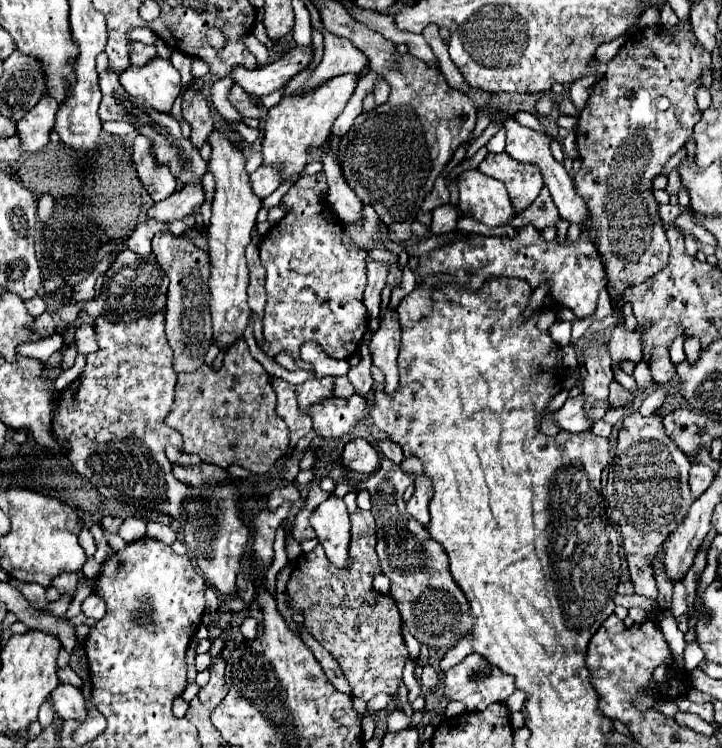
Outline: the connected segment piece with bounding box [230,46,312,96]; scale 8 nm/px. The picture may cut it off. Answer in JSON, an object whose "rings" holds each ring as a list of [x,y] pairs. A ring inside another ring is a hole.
{"rings":[[[292,48],[288,54],[284,54],[280,60],[248,70],[244,66],[234,66],[230,72],[230,78],[234,84],[242,86],[252,96],[264,96],[274,92],[276,88],[284,86],[294,74],[304,70],[312,58],[312,48]]]}

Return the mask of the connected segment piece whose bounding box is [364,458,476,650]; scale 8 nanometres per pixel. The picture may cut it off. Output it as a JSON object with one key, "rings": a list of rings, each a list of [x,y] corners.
{"rings":[[[384,458],[380,468],[364,480],[364,488],[372,496],[372,516],[376,518],[376,554],[382,574],[390,578],[390,596],[400,610],[402,624],[420,644],[444,650],[452,648],[460,636],[468,634],[476,618],[470,612],[470,602],[448,570],[444,548],[428,534],[428,528],[406,510],[404,492],[412,482],[414,476],[404,474],[402,468],[388,462],[388,458]]]}

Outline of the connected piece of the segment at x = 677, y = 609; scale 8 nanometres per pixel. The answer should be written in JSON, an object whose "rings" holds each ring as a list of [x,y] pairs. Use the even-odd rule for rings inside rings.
{"rings":[[[682,580],[674,584],[674,598],[672,598],[672,608],[670,608],[670,610],[672,610],[672,614],[674,614],[674,616],[686,614],[686,610],[688,610],[688,602],[686,602],[686,588],[684,588]]]}

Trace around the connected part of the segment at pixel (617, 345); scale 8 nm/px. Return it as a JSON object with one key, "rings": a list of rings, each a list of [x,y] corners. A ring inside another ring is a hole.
{"rings":[[[620,318],[616,326],[610,328],[610,354],[612,354],[612,370],[620,370],[620,362],[622,360],[642,360],[642,341],[641,336],[644,328],[640,328],[635,332],[627,332],[624,328],[624,320]]]}

